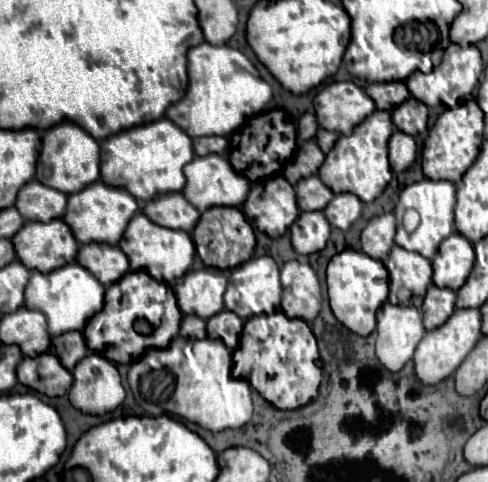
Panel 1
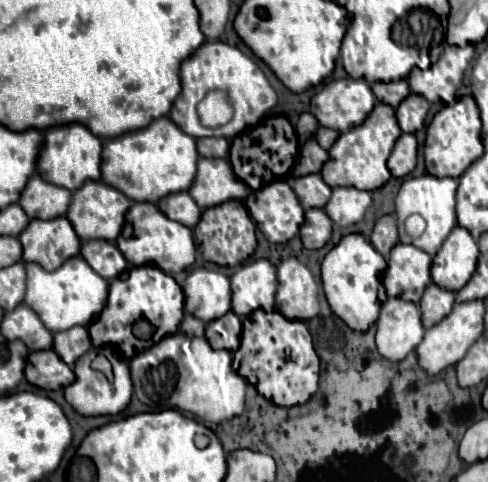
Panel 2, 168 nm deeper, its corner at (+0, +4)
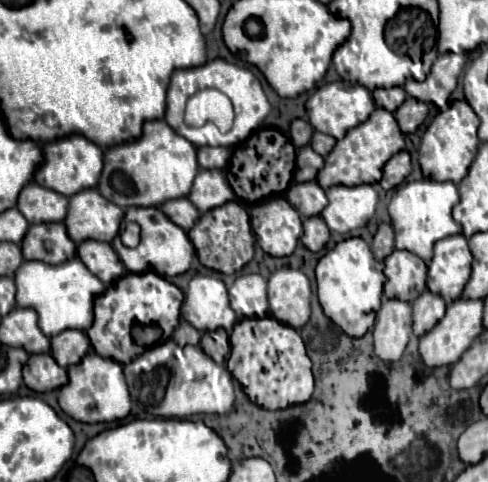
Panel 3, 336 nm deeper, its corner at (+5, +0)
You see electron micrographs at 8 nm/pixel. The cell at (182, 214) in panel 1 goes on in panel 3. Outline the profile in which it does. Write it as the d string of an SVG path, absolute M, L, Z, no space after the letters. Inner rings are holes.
M176 198L176 200L168 200L162 206L162 212L168 216L168 220L174 220L174 224L178 224L182 230L190 230L194 226L194 222L200 218L200 212L194 208L194 204L190 204L188 198Z

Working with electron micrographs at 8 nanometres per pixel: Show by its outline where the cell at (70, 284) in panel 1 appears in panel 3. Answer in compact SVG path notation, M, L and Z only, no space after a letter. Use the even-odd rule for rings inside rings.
M72 258L62 264L22 262L16 270L16 304L20 308L34 308L38 314L38 326L46 336L56 336L66 328L88 330L94 322L94 300L104 292L104 284L78 260Z

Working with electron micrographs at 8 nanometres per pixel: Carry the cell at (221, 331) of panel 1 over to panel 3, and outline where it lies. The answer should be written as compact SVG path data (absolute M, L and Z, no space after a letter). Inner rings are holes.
M218 328L214 332L204 332L202 340L200 340L200 348L218 364L226 362L228 354L230 354L230 338L226 334L226 330Z

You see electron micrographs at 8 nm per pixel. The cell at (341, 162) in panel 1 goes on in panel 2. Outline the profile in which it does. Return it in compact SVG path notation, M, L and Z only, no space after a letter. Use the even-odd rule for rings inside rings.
M375 104L371 116L363 124L341 134L333 144L333 148L329 150L329 160L321 170L323 180L327 180L331 188L355 186L359 190L377 190L391 178L387 170L387 158L399 136L401 128L397 124L395 110L389 104Z

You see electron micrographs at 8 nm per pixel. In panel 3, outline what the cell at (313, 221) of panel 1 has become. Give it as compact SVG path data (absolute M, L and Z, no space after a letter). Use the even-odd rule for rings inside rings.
M320 216L304 218L304 234L300 240L308 250L312 250L312 252L322 250L324 244L328 242L328 238L330 238L330 230Z

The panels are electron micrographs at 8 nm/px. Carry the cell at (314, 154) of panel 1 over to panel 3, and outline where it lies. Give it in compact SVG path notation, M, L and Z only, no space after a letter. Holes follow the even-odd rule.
M308 144L306 148L298 150L296 156L296 174L294 174L294 182L306 182L306 180L316 180L318 170L322 168L324 158L312 150L312 146Z

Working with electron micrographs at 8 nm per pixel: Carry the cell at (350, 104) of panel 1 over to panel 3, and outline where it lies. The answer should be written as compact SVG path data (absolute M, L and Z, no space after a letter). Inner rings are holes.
M344 80L332 82L332 84L324 84L320 86L306 102L306 110L308 110L308 118L310 124L318 130L318 132L326 132L330 136L334 136L336 140L340 140L350 128L362 124L368 120L370 112L374 110L374 100L372 94L360 86L360 84L350 84Z

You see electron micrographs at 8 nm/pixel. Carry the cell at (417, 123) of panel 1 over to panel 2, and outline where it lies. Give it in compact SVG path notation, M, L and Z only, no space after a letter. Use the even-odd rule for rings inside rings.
M409 94L397 108L397 120L403 132L417 132L425 126L429 102L419 94Z

